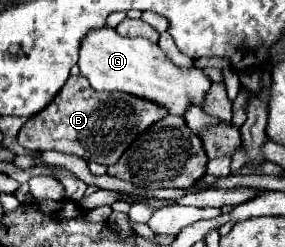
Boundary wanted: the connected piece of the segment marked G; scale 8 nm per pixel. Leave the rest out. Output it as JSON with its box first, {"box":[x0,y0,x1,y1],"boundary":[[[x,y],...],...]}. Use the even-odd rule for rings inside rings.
{"box":[78,27,212,117],"boundary":[[[102,27],[86,35],[80,47],[78,65],[80,73],[96,91],[130,93],[134,97],[158,103],[160,107],[168,109],[168,113],[180,117],[184,117],[188,105],[204,109],[204,99],[212,85],[210,77],[202,69],[176,67],[158,47],[158,43],[152,43],[144,37],[120,37],[110,27]]]}

